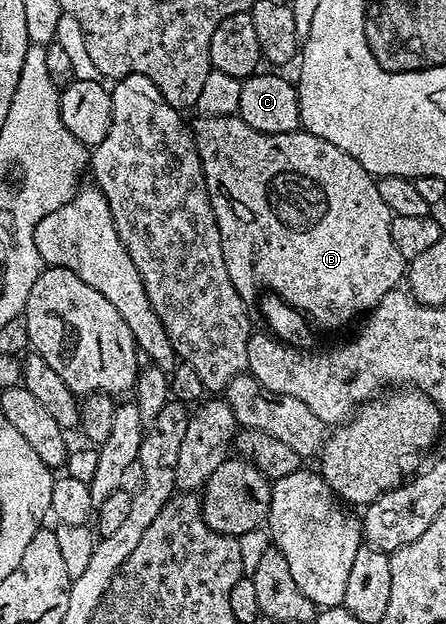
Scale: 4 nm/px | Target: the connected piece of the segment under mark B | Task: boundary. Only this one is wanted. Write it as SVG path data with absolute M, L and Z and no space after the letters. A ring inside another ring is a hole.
M201 114L196 118L198 120L191 124L191 131L201 159L201 169L205 175L209 199L216 205L213 213L221 235L225 269L235 290L239 290L239 294L244 300L256 301L262 290L268 290L279 294L292 308L297 308L300 312L305 313L318 329L341 328L356 312L365 314L372 310L379 302L379 298L383 298L383 294L394 291L400 285L397 283L400 280L402 283L406 279L407 262L403 258L403 254L399 254L395 242L391 242L391 222L394 215L389 211L387 202L383 202L374 176L363 166L359 166L359 162L355 162L355 158L351 158L351 154L339 150L339 146L331 146L331 142L304 130L287 134L263 134L259 130L251 130L251 126L247 126L247 122L243 122L241 117L236 114L227 116Z

